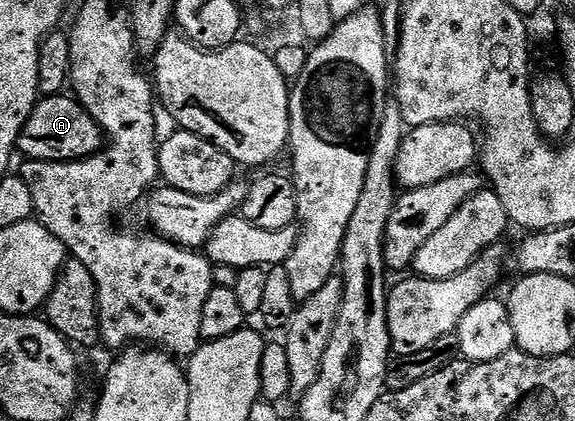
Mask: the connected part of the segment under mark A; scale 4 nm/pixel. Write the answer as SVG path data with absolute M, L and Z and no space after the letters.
M67 95L44 96L36 103L19 135L17 152L20 157L62 164L64 160L84 160L86 156L95 156L103 151L105 137L92 109L90 112L85 105Z

